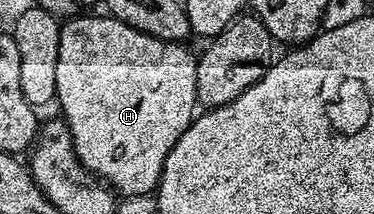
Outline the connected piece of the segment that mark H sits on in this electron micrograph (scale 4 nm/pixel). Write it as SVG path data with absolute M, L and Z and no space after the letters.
M74 16L61 27L61 39L59 40L59 64L55 67L55 88L57 89L56 105L61 105L60 117L69 125L71 140L73 141L73 151L77 153L78 160L84 164L97 178L101 179L106 186L112 188L118 195L126 194L129 198L141 198L144 194L152 195L156 191L157 185L161 182L163 164L175 148L179 136L187 132L187 128L192 124L195 115L199 110L197 100L197 58L188 50L188 45L180 42L168 42L159 40L155 36L147 36L127 24L123 24L119 19L112 16L105 18L81 18Z

